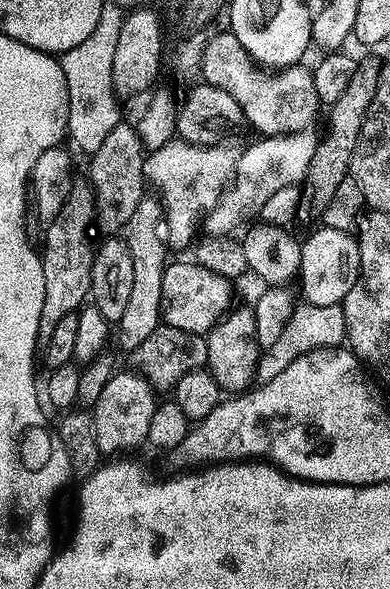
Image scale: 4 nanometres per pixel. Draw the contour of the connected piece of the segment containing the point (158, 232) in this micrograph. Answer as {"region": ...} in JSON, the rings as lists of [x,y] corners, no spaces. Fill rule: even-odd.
{"region":[[[151,194],[144,195],[142,202],[137,206],[137,211],[127,224],[125,239],[133,256],[133,285],[129,294],[128,306],[117,321],[117,340],[127,352],[134,352],[141,346],[153,330],[159,327],[162,319],[161,280],[167,265],[167,252],[169,248],[163,233],[165,208],[162,201]],[[120,332],[120,334],[119,334]]]}

